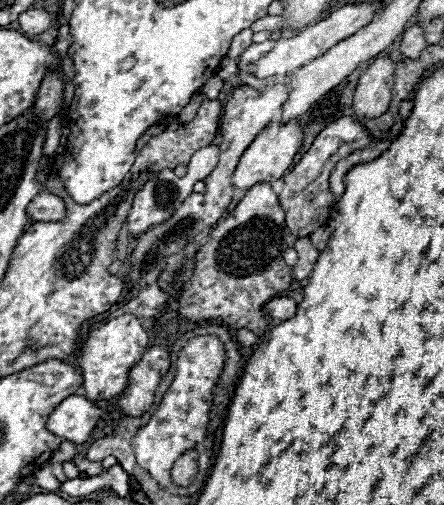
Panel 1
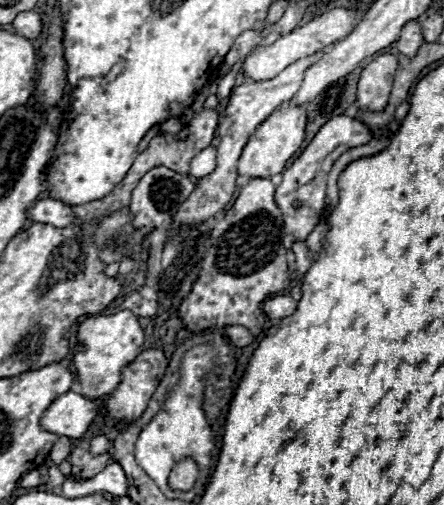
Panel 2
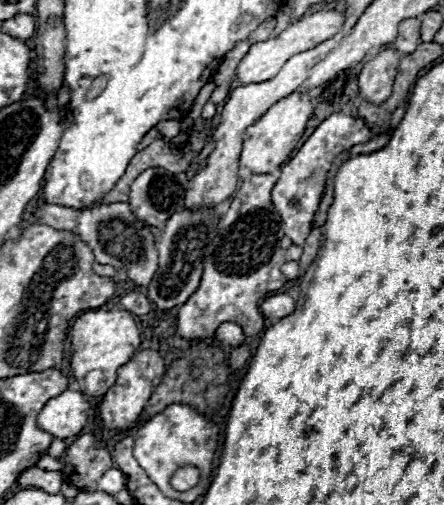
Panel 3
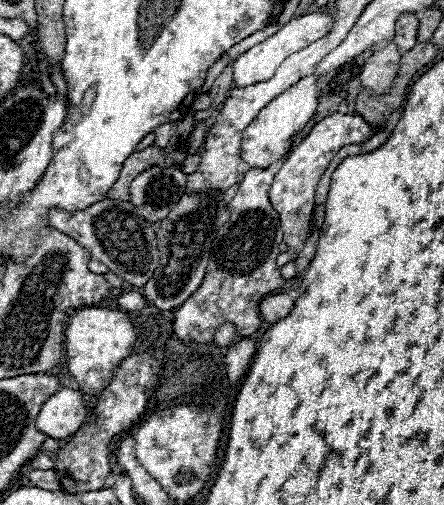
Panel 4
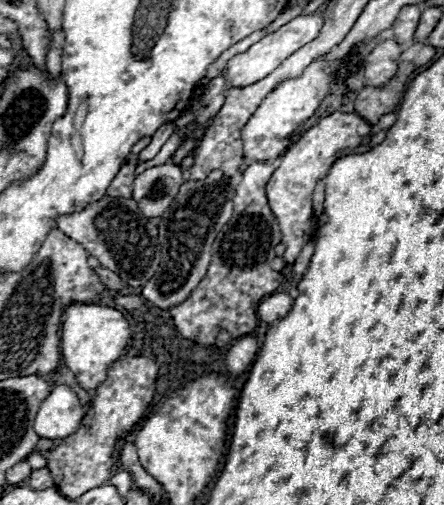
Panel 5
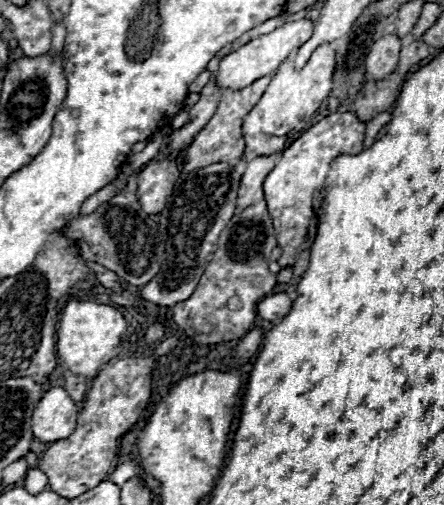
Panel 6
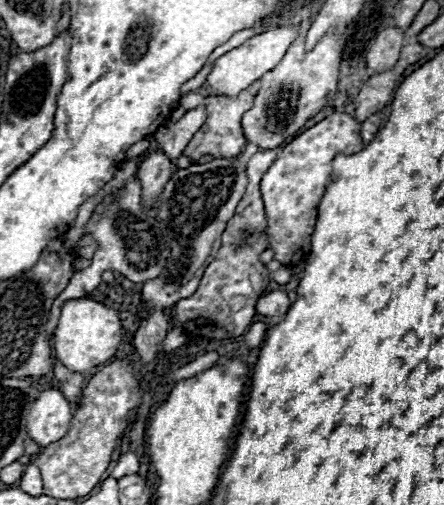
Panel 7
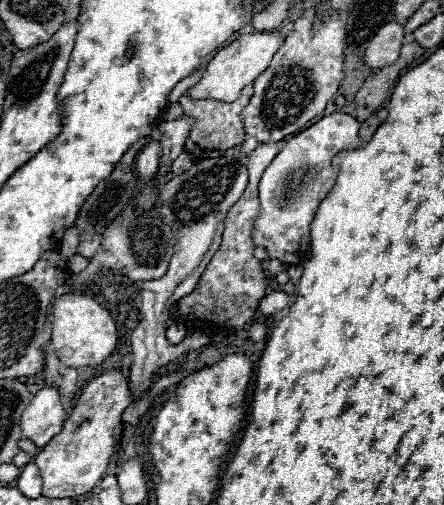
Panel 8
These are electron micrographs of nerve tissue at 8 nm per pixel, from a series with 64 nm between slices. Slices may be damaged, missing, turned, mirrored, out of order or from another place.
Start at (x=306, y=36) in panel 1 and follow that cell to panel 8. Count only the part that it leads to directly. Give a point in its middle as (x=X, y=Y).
(x=225, y=76)

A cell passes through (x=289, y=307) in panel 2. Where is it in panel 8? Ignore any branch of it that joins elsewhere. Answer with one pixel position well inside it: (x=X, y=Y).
(x=271, y=305)

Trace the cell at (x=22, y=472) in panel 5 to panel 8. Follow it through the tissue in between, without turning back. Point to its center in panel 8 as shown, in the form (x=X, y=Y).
(x=8, y=473)

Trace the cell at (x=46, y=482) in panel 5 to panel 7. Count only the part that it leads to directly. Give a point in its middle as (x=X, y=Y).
(x=31, y=483)

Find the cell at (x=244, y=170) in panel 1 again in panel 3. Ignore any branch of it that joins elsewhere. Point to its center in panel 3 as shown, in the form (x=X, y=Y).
(x=267, y=144)

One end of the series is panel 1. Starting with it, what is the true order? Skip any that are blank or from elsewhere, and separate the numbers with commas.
1, 2, 3, 4, 5, 6, 7, 8

